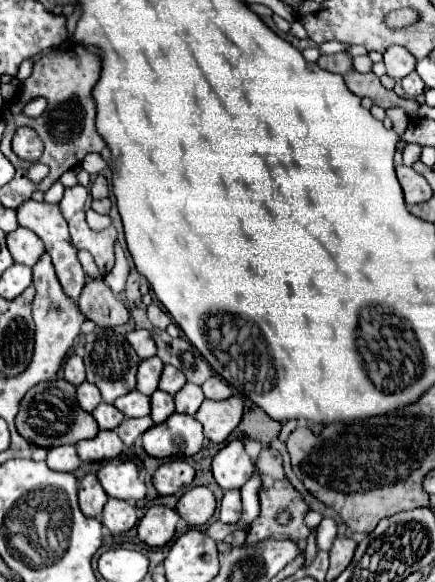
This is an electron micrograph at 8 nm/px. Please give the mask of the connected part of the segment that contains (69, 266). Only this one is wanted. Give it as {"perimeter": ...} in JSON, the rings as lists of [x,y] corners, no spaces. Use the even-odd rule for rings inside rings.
{"perimeter":[[[29,199],[29,201],[25,201],[21,205],[21,209],[17,209],[17,215],[19,215],[19,225],[25,227],[25,229],[31,229],[45,243],[45,249],[47,249],[47,253],[53,259],[53,267],[55,267],[55,273],[57,273],[57,279],[59,279],[63,291],[71,299],[79,299],[81,289],[85,285],[85,273],[83,273],[81,263],[77,259],[77,249],[71,243],[67,221],[61,217],[59,205],[49,205],[45,201],[33,201],[33,199]]]}

